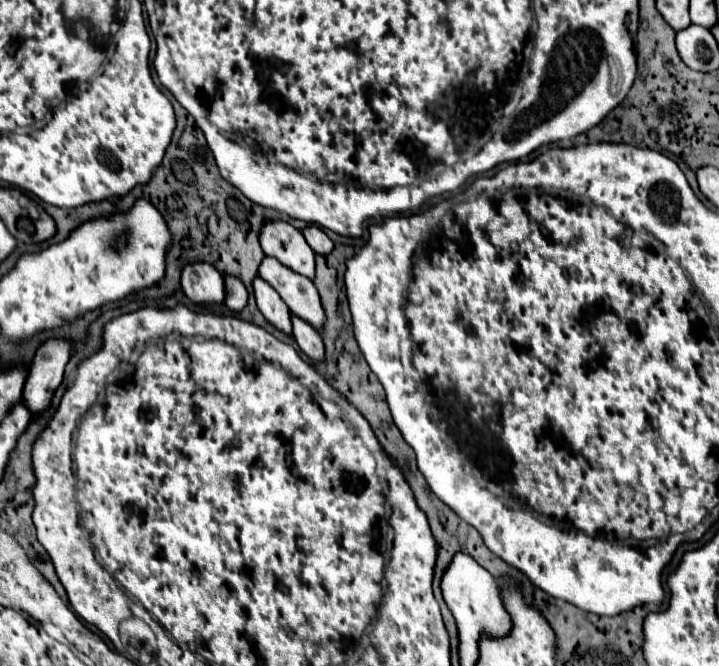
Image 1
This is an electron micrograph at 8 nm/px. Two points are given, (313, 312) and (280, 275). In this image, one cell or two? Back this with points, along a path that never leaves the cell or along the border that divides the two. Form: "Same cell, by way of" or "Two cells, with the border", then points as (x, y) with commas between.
Same cell, by way of (294, 293)

